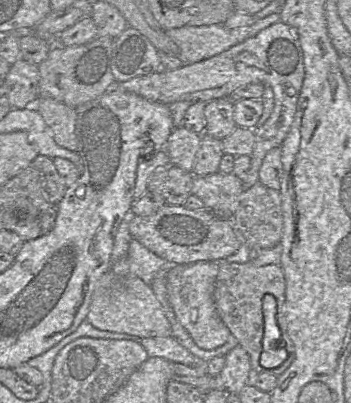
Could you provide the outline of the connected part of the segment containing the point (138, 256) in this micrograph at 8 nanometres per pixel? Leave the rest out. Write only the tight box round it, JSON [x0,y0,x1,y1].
[127,238,170,286]

